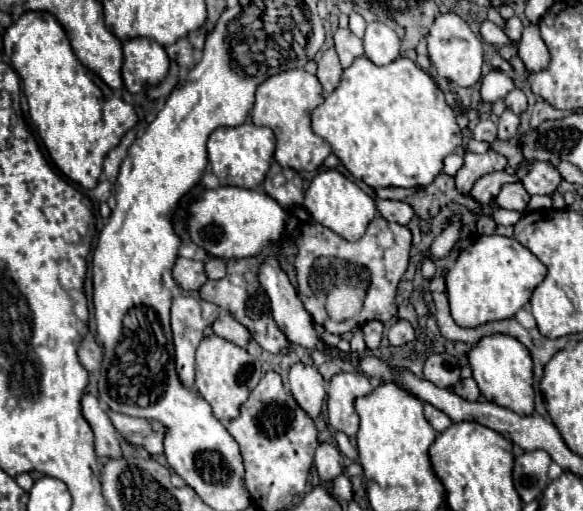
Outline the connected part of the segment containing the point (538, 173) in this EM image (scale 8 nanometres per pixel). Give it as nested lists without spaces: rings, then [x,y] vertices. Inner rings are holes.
[[[534,162],[526,174],[526,192],[534,194],[554,194],[560,186],[562,176],[552,162]]]

